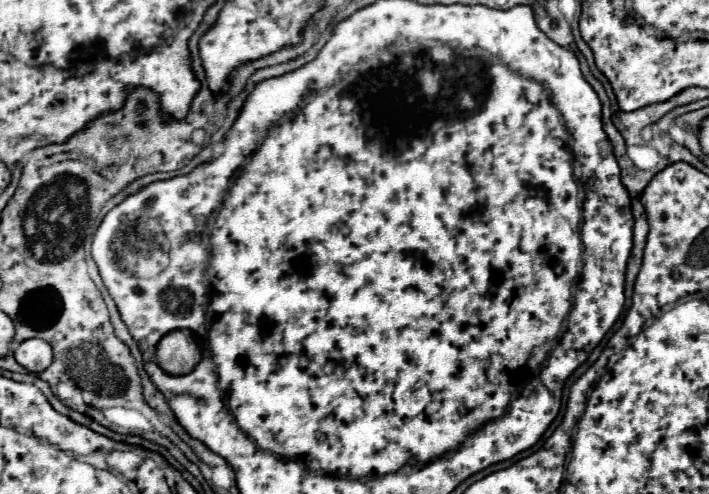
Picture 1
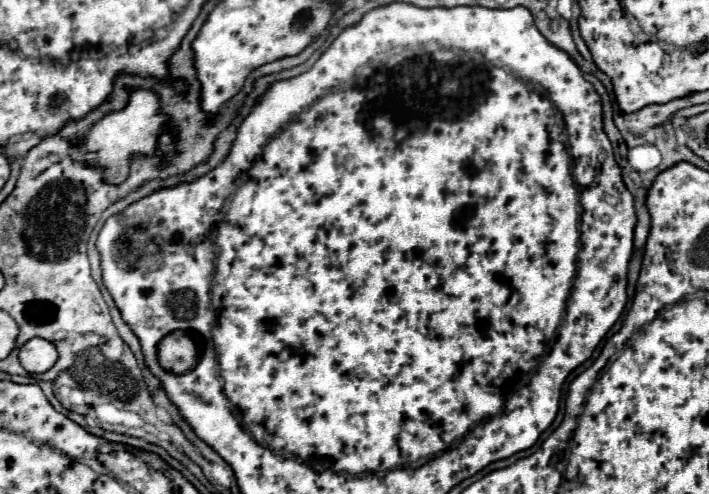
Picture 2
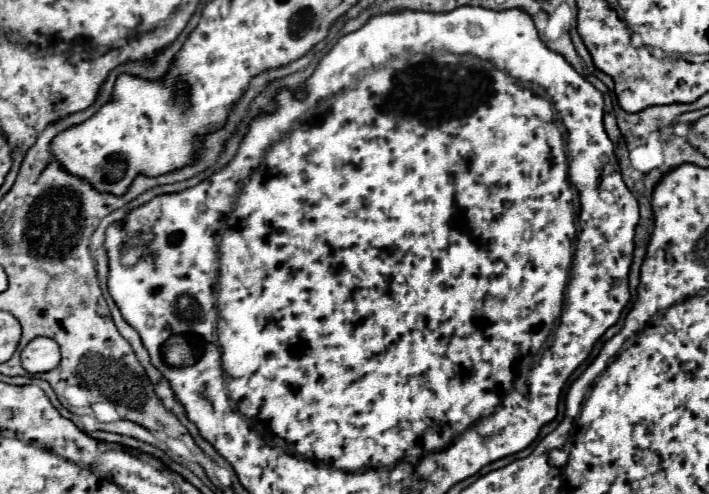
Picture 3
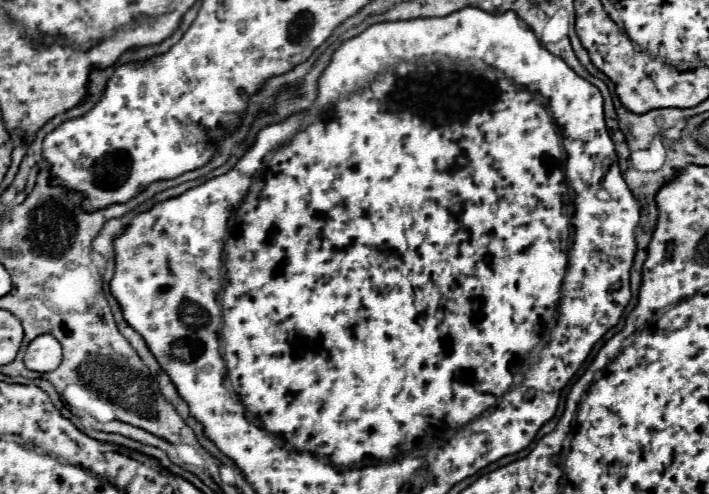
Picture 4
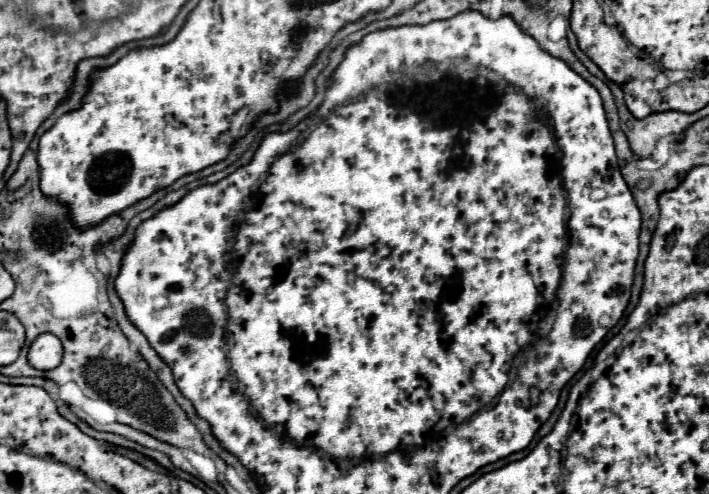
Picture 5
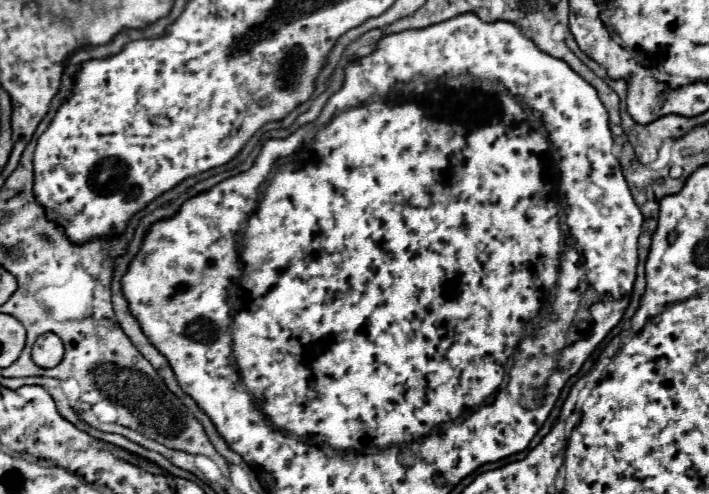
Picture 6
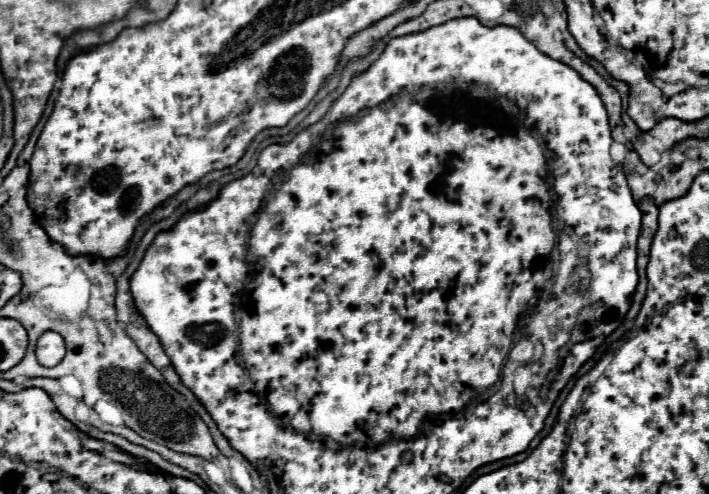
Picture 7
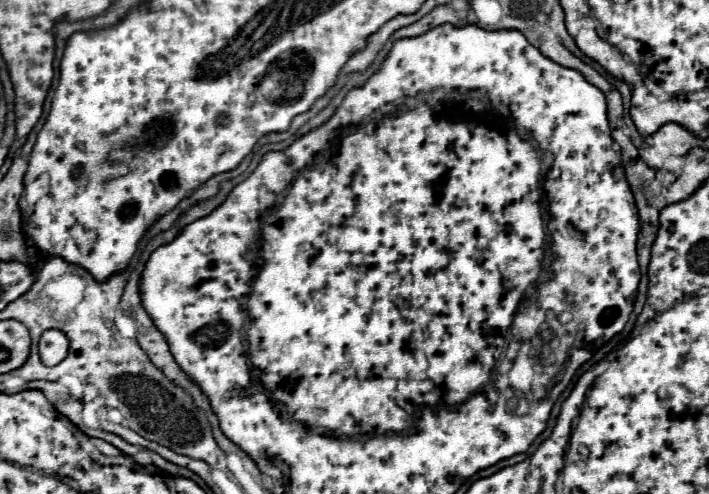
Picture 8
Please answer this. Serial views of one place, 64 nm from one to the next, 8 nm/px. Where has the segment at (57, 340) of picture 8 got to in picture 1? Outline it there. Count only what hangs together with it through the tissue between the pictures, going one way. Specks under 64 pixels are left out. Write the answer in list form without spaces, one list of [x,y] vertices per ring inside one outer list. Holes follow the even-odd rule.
[[[32,338],[32,340],[24,340],[22,344],[18,344],[18,348],[14,350],[16,362],[20,366],[24,366],[28,372],[44,372],[50,364],[52,364],[52,346],[46,340],[40,338]]]

